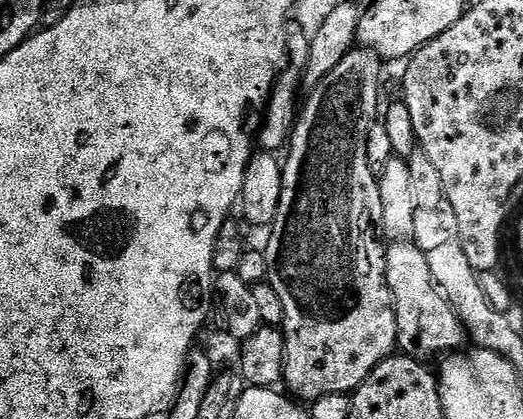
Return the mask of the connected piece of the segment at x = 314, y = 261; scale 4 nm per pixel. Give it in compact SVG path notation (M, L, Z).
M361 47L350 50L320 84L313 86L309 90L310 98L301 106L294 123L293 132L290 134L288 142L288 152L284 157L282 167L282 194L280 195L280 207L274 220L272 228L269 230L270 242L264 245L264 256L266 258L266 281L275 289L276 295L280 297L283 304L283 321L281 328L284 330L286 338L285 361L283 363L282 376L284 385L291 389L289 392L295 398L306 403L313 403L317 397L330 395L332 393L353 394L354 390L362 385L364 379L378 364L386 357L395 352L398 343L398 328L396 327L396 315L394 314L394 300L390 294L390 288L386 282L386 251L387 246L382 245L382 237L378 234L378 225L383 224L381 187L376 170L370 165L368 159L368 147L366 140L370 134L370 128L375 125L380 117L380 105L378 109L378 84L382 81L382 68L384 62L376 53L369 52Z

